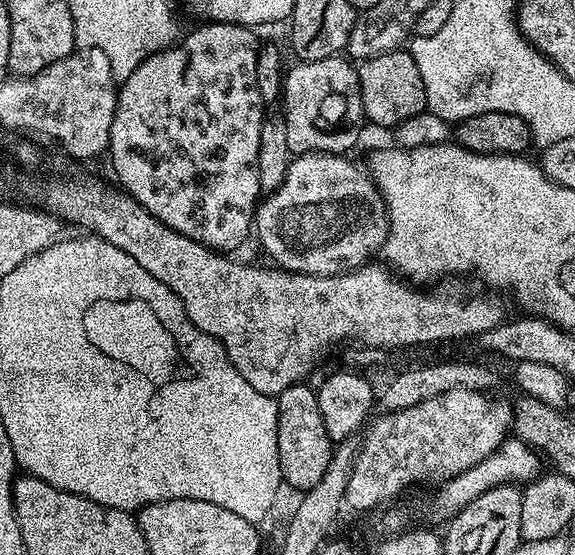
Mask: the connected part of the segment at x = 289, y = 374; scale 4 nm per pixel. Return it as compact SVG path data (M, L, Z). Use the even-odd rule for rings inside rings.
M92 174L86 175L86 181L88 184L72 184L72 192L68 192L68 196L72 196L72 208L56 208L56 216L84 228L80 230L85 233L110 242L110 246L118 246L118 250L126 250L146 274L170 286L170 290L178 294L190 322L194 322L198 331L210 334L223 344L234 370L238 370L254 390L267 396L278 397L282 390L307 381L307 376L339 344L351 342L381 350L412 348L415 344L440 344L443 340L462 340L466 336L478 338L486 330L505 323L504 304L500 301L503 299L499 295L487 291L471 292L468 288L459 288L456 282L440 282L431 290L425 290L413 286L380 262L369 262L337 276L311 276L287 272L279 266L255 268L252 264L239 264L232 260L236 258L225 258L204 244L178 234L178 230L168 228L119 187L107 188Z

